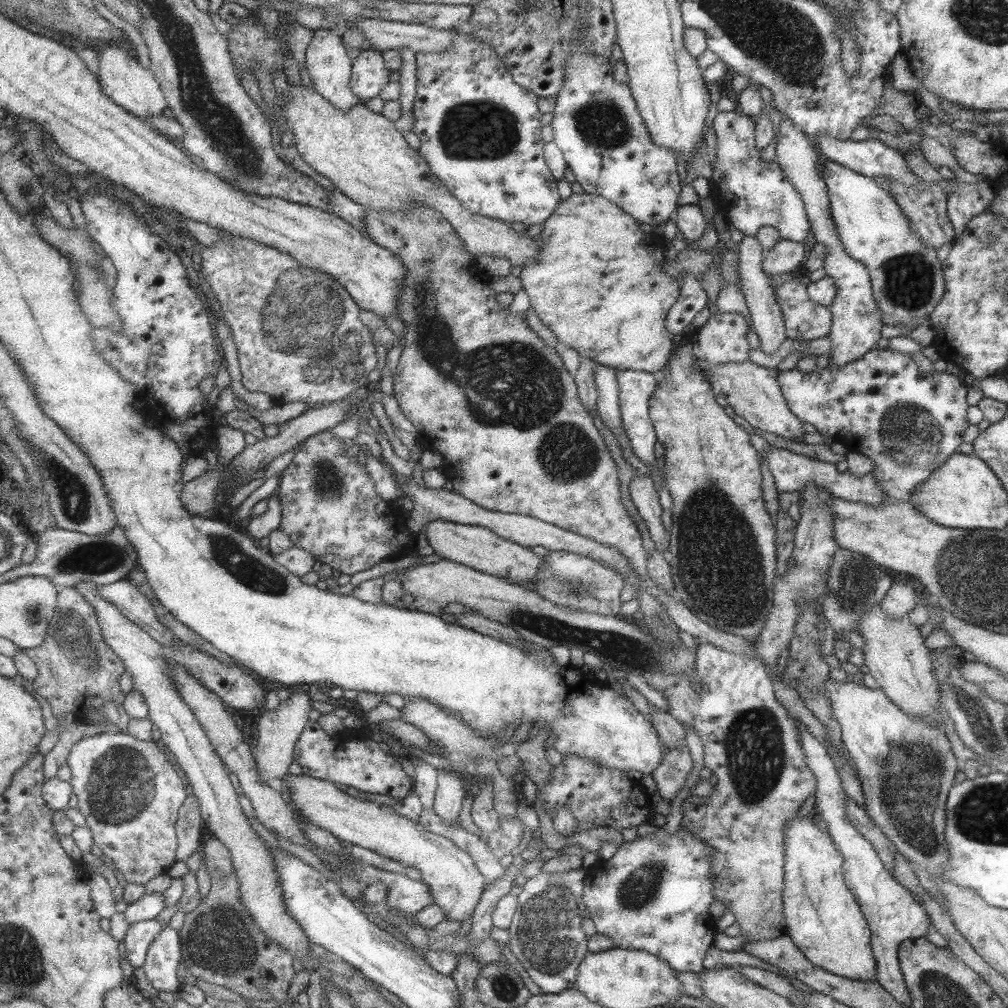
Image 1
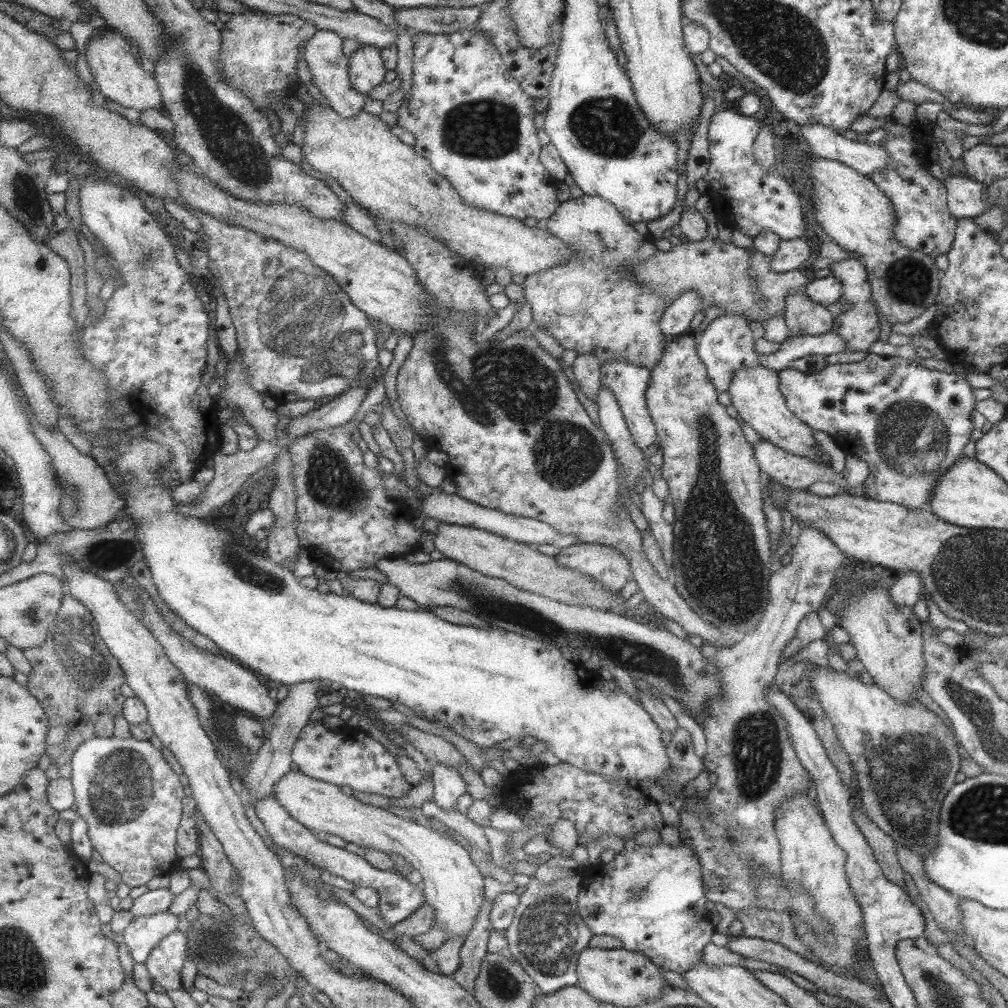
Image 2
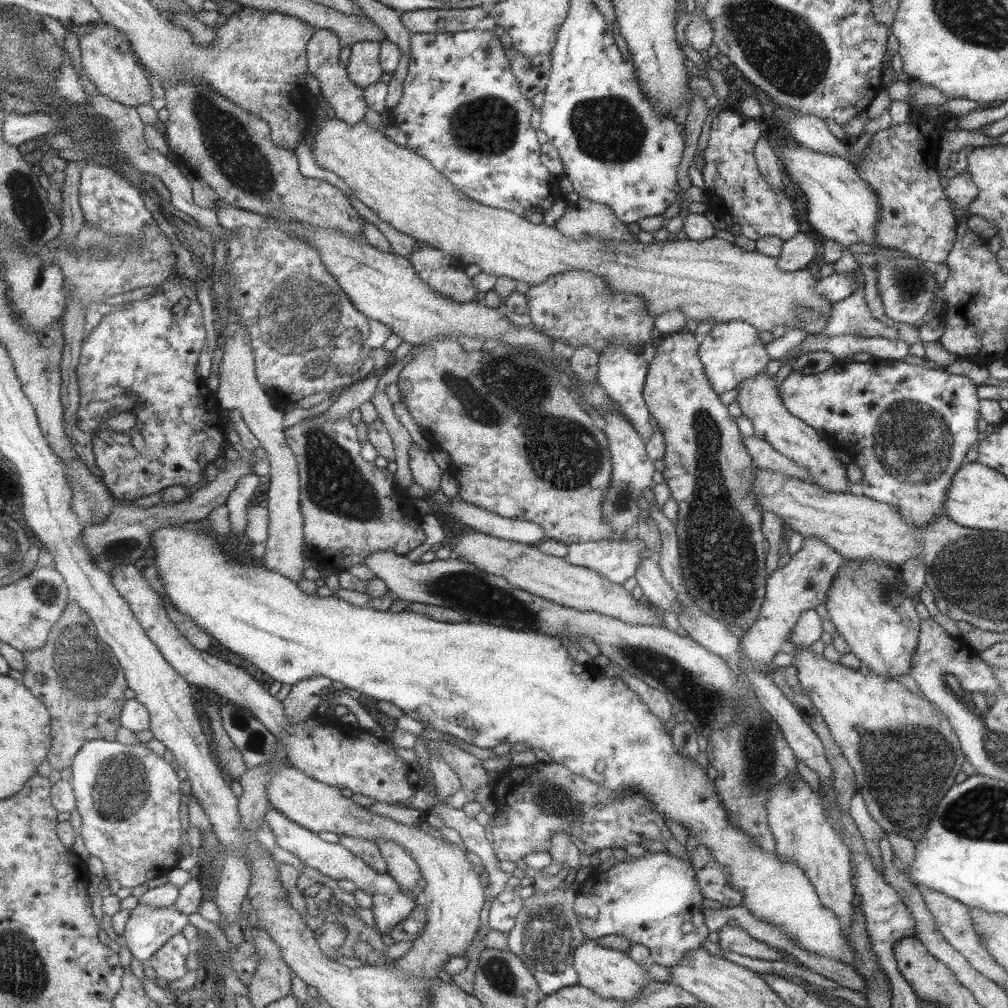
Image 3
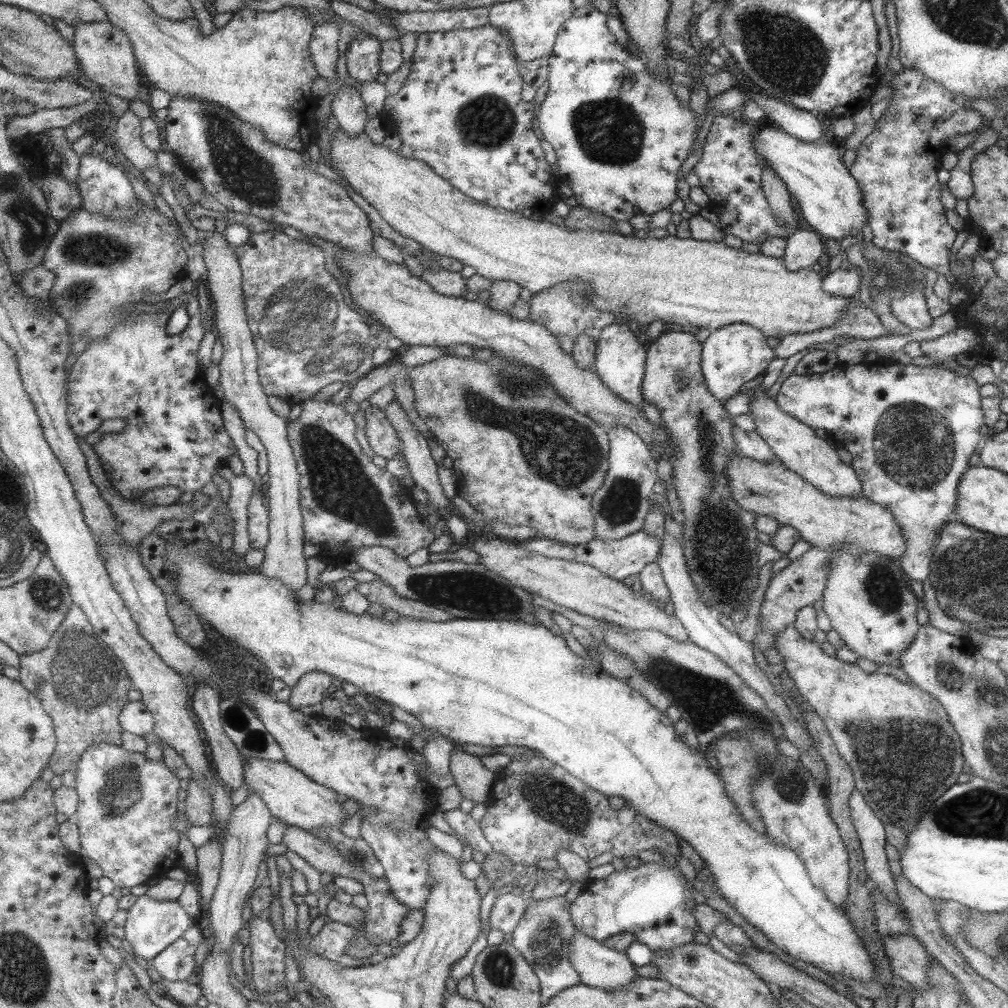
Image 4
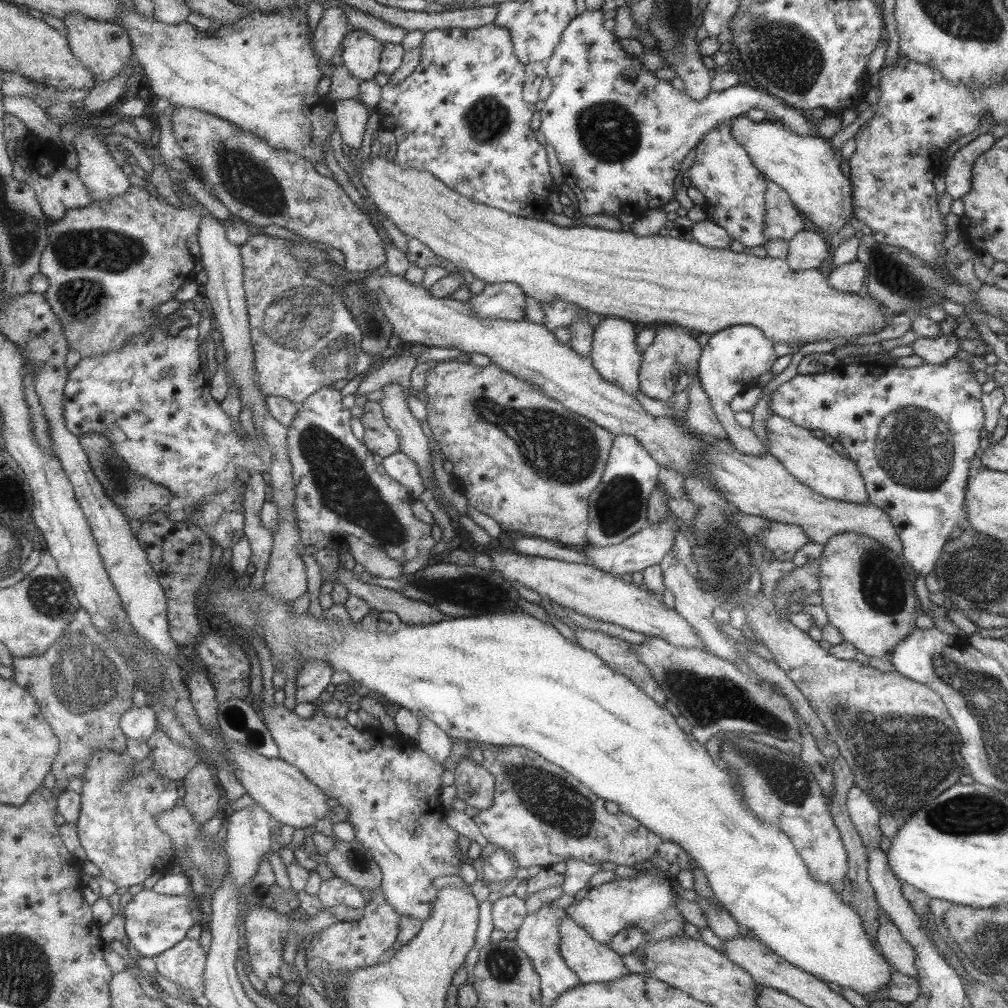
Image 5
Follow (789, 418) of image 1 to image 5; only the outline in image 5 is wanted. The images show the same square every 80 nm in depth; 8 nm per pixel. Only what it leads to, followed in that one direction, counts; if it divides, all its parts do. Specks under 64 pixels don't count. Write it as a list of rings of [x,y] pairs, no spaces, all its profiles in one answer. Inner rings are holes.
[[[768,410],[766,418],[768,450],[793,478],[811,487],[817,494],[825,498],[852,502],[853,504],[866,504],[868,491],[860,470],[849,457],[836,453],[831,446],[819,438],[811,436],[808,429],[795,426],[792,422],[779,418],[774,412]]]

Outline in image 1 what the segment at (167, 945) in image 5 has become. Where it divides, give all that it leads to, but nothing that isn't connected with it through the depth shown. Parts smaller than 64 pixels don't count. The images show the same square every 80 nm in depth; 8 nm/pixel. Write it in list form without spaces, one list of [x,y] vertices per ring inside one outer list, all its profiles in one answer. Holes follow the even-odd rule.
[[[143,920],[133,923],[123,942],[127,952],[127,960],[134,968],[143,967],[151,945],[164,932],[168,923],[161,920]]]

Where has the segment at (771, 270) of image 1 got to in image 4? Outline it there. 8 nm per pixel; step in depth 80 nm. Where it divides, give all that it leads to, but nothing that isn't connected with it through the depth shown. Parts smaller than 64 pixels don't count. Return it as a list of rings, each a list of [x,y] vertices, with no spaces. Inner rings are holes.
[[[797,228],[785,239],[786,247],[781,259],[789,271],[811,267],[811,264],[815,264],[823,254],[823,244],[817,233]]]

